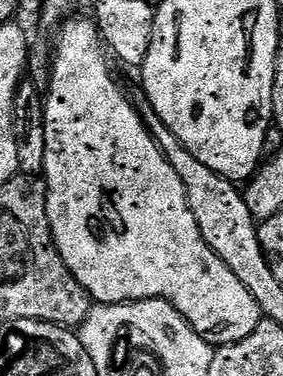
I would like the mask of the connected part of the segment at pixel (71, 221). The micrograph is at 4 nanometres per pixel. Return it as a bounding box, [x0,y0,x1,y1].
[42,17,262,345]

